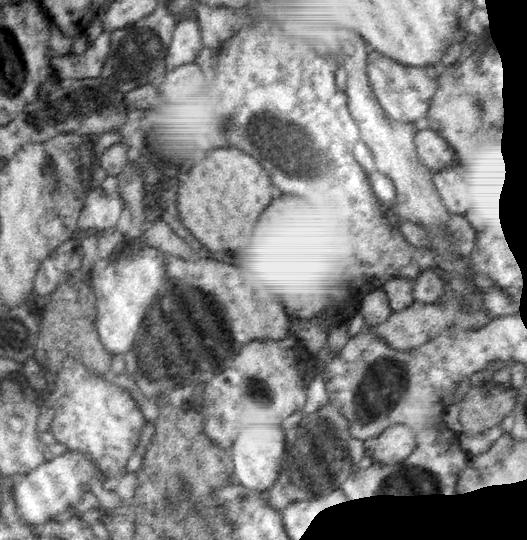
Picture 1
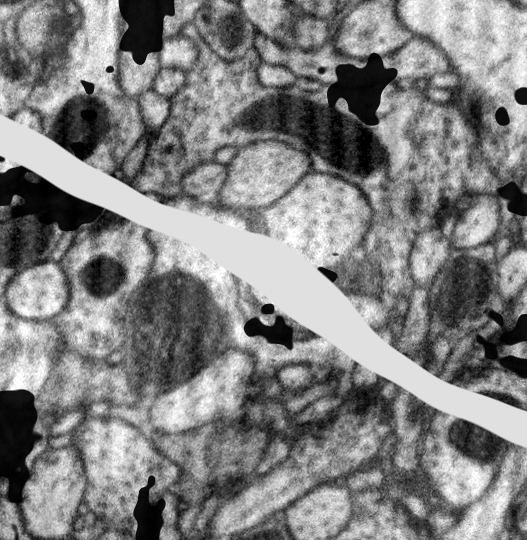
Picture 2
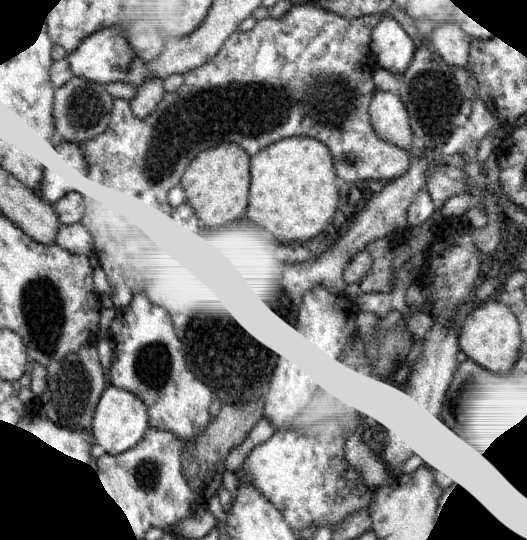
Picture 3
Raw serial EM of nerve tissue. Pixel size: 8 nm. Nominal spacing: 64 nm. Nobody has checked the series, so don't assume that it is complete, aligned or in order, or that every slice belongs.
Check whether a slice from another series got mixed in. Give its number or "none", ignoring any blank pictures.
none

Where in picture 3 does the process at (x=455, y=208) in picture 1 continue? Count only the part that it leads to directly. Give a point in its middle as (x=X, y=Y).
(x=106, y=57)

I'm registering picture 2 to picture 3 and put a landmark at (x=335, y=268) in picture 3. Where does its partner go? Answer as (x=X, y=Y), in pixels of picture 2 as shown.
(x=274, y=355)

